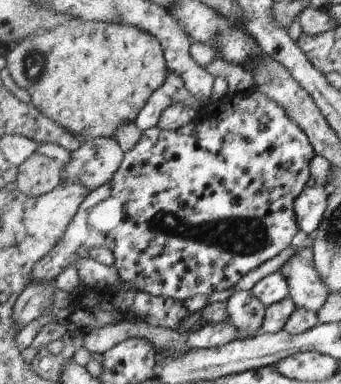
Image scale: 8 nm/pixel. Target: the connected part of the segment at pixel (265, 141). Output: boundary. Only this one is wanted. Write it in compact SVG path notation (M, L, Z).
M253 88L250 96L234 96L230 98L230 116L228 118L204 118L196 119L192 124L180 128L180 130L164 130L162 127L152 128L144 133L144 138L134 150L126 153L122 168L116 173L113 180L93 191L81 206L80 212L74 217L72 226L62 238L62 242L56 245L56 248L43 258L32 274L33 282L54 283L56 278L62 274L64 268L73 266L73 260L77 257L80 248L88 247L92 250L97 247L111 248L115 252L116 266L118 272L122 275L125 282L132 282L136 288L150 292L156 296L166 298L186 299L196 298L198 294L207 294L210 296L214 292L224 292L234 287L250 270L258 268L260 264L274 258L288 248L298 234L297 215L294 214L294 202L297 197L304 192L306 182L310 180L310 161L314 158L316 151L313 144L309 141L308 135L288 114L286 110L270 100L268 96L262 94L256 88Z

